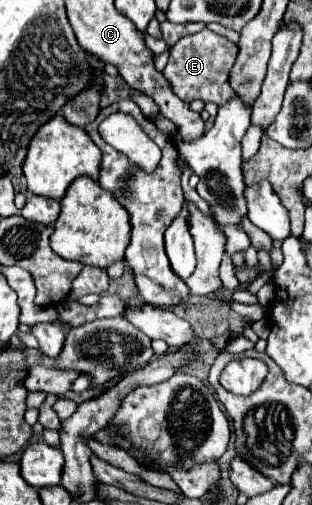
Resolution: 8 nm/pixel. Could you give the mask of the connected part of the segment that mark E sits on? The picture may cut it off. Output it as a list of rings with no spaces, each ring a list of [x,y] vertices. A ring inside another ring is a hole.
[[[203,29],[195,35],[183,37],[181,41],[177,41],[177,45],[171,47],[169,63],[163,75],[167,77],[173,93],[185,103],[201,99],[205,103],[225,105],[225,101],[229,101],[229,97],[235,95],[235,91],[229,85],[229,71],[235,63],[235,57],[237,57],[235,43],[221,35],[211,33],[209,29]]]

